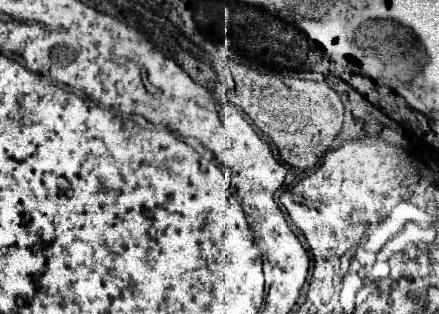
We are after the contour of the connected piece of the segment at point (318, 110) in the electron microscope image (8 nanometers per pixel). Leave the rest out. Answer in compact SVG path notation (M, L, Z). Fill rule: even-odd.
M230 63L230 73L236 79L232 103L242 107L254 125L276 143L282 161L298 169L316 167L342 129L344 107L340 95L324 81L268 75L240 63Z

